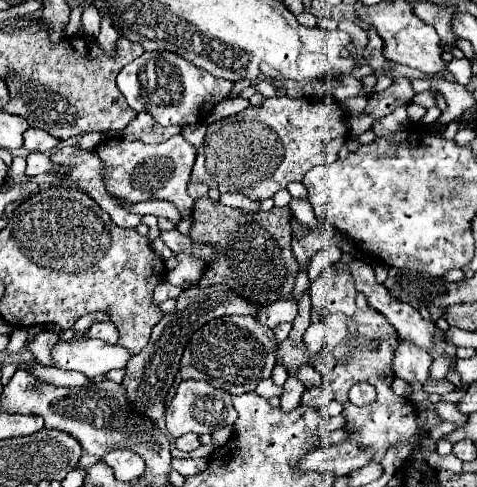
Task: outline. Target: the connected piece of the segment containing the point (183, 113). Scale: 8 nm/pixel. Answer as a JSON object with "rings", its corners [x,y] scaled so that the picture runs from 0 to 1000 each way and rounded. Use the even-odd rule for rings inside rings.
{"rings":[[[300,107],[249,148],[245,177],[283,230],[312,230],[338,259],[379,263],[421,251],[488,181],[480,164],[459,164],[363,107]]]}

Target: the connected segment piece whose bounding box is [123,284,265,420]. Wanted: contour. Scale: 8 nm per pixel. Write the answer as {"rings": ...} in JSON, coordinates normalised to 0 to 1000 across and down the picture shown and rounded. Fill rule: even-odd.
{"rings":[[[472,583],[434,587],[434,591],[426,587],[388,591],[371,612],[367,632],[354,645],[346,645],[333,657],[333,665],[325,665],[312,706],[266,743],[266,768],[258,776],[258,793],[266,801],[266,817],[275,821],[275,830],[287,834],[317,862],[333,862],[346,850],[346,813],[375,760],[375,739],[379,739],[384,715],[392,710],[392,698],[400,694],[400,686],[438,657],[484,649],[484,645],[539,649],[551,632],[556,632],[551,624],[522,620],[497,600],[484,600],[484,591],[472,591]]]}

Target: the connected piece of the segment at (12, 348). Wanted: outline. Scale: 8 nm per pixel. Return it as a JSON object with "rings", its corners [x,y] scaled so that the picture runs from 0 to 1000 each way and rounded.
{"rings":[[[31,674],[21,688],[21,700],[13,721],[17,725],[34,725],[42,721],[57,698],[61,674]]]}

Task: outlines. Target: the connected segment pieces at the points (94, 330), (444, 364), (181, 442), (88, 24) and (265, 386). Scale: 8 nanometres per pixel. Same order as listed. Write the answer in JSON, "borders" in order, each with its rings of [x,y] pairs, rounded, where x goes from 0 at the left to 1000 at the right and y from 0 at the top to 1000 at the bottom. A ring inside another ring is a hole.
{"borders":[[[[199,661],[199,665],[187,674],[182,690],[187,690],[187,694],[208,694],[208,698],[216,698],[220,706],[245,706],[245,694],[249,694],[245,674],[241,674],[233,661]]],[[[937,727],[912,735],[908,747],[904,747],[904,756],[899,756],[899,776],[904,776],[904,780],[925,780],[925,776],[933,776],[945,747],[950,747],[950,739],[941,739]]],[[[384,891],[367,903],[367,916],[371,924],[384,924],[384,928],[400,928],[409,920],[417,920],[417,895],[409,891]]],[[[182,12],[178,25],[174,25],[174,53],[178,53],[178,70],[199,78],[208,70],[208,57],[212,57],[212,33],[203,25],[203,16],[195,12]]],[[[560,776],[560,780],[551,780],[539,797],[535,797],[535,805],[543,809],[543,813],[551,813],[551,817],[568,817],[568,813],[585,813],[585,809],[593,809],[595,799],[585,797],[585,793],[577,793],[572,789],[572,780],[568,776]]]]}

